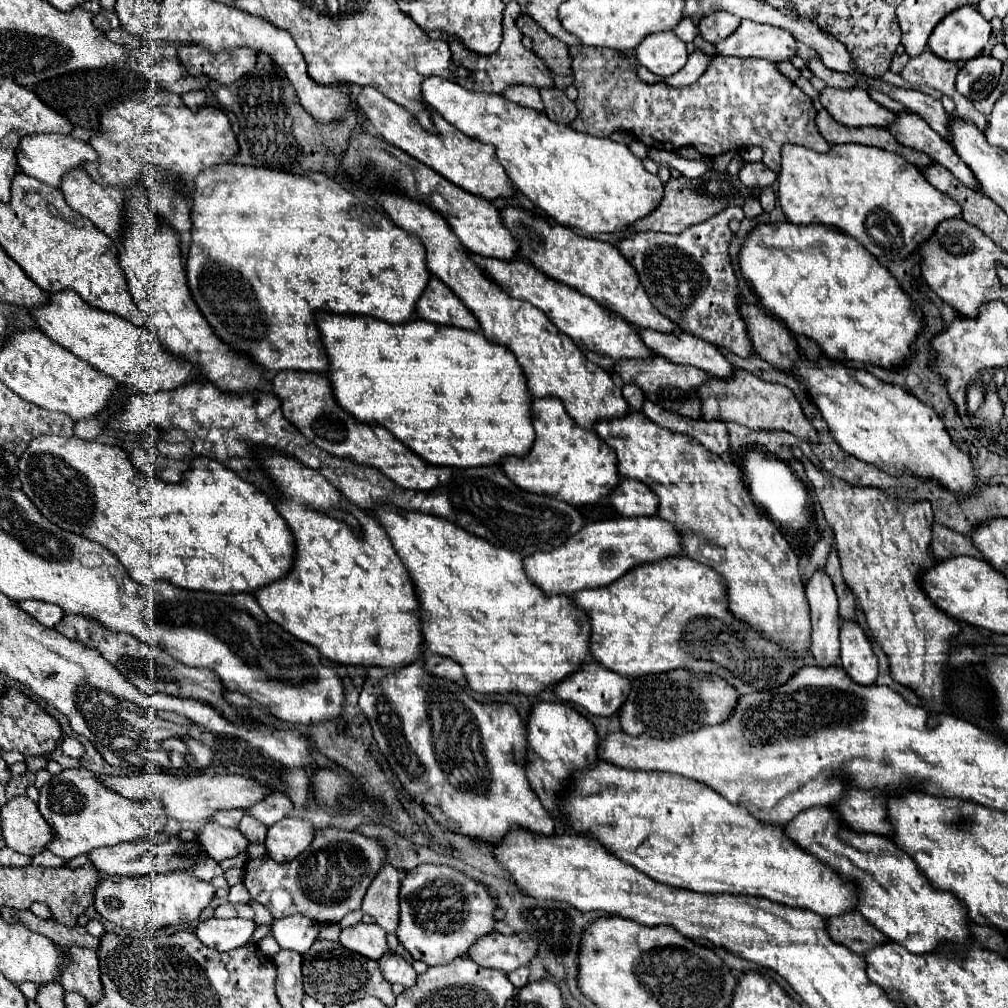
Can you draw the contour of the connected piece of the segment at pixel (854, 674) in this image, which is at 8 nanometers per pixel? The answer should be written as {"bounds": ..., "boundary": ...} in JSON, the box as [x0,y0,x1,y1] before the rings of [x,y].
{"bounds":[841,621,877,685],"boundary":[[[853,621],[841,625],[841,667],[859,685],[873,685],[877,679],[877,657],[869,637]]]}

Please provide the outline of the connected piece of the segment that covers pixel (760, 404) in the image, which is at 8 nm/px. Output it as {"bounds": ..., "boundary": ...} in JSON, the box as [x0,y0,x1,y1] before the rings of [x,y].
{"bounds":[699,371,817,443],"boundary":[[[737,371],[735,379],[723,381],[723,379],[709,379],[699,389],[701,403],[703,403],[703,419],[707,421],[735,421],[739,425],[745,425],[751,431],[787,431],[801,441],[815,443],[817,441],[817,431],[815,427],[807,421],[807,417],[801,411],[799,401],[791,393],[791,389],[777,385],[777,383],[767,383],[753,373],[747,371]]]}

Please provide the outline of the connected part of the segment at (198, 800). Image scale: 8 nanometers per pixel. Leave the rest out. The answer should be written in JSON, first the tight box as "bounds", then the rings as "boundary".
{"bounds":[105,773,271,823],"boundary":[[[143,773],[131,777],[105,777],[105,785],[113,791],[121,793],[123,797],[145,801],[159,797],[163,807],[171,819],[183,823],[207,823],[217,811],[223,809],[251,809],[271,793],[269,787],[261,785],[257,779],[249,775],[189,775],[189,777],[175,777],[167,773]]]}

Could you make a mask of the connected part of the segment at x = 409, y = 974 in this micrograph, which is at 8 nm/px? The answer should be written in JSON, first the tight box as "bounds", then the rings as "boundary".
{"bounds":[379,953,417,987],"boundary":[[[385,953],[381,959],[379,959],[379,967],[381,967],[381,973],[383,977],[389,981],[389,983],[401,983],[405,987],[411,987],[415,985],[417,981],[417,973],[415,969],[399,955],[393,955],[393,953]]]}

